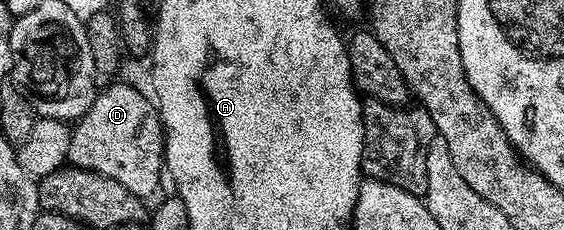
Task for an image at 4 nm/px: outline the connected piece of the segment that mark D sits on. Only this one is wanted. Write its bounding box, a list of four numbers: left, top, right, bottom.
[67,83,165,197]

